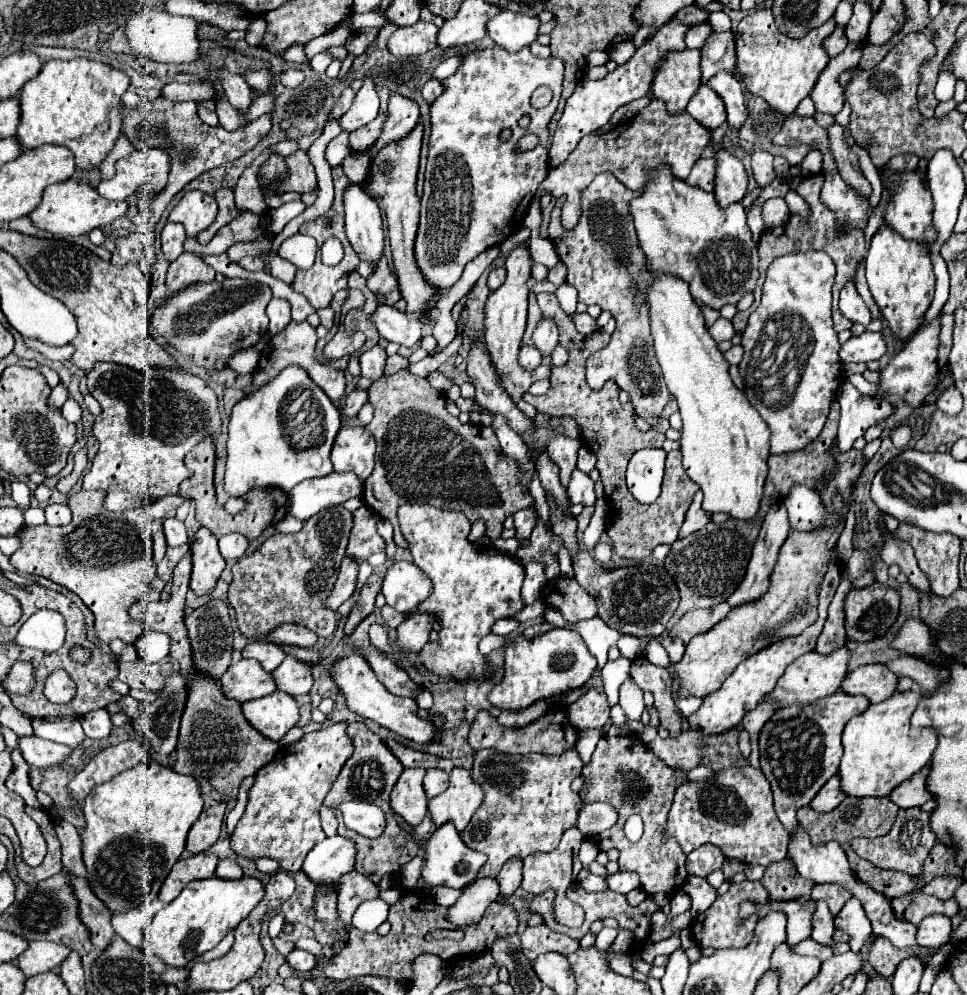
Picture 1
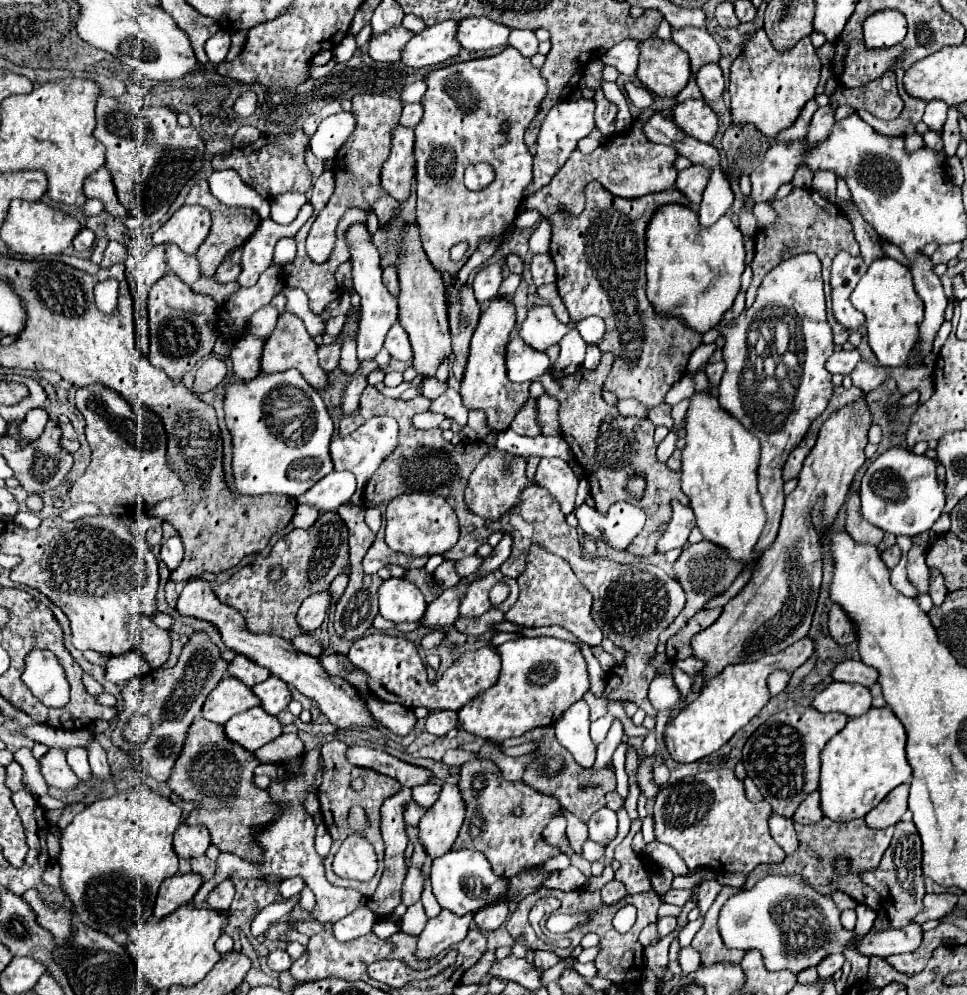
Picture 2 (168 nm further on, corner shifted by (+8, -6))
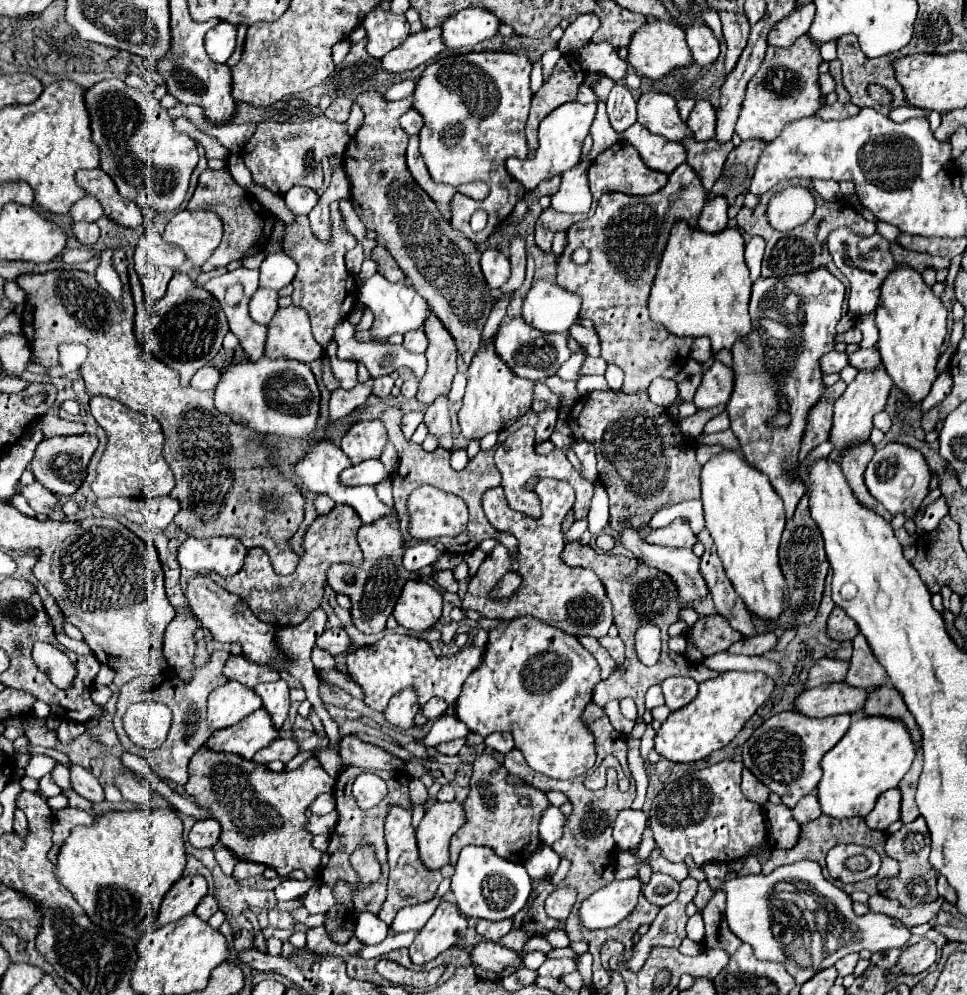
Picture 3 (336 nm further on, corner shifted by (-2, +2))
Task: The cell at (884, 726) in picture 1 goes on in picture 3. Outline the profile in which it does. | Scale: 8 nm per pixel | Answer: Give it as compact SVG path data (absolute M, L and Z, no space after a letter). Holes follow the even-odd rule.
M884 716L856 718L842 740L824 754L824 776L818 784L818 800L822 812L832 818L868 816L878 796L900 784L914 762L916 750L918 744L914 744L910 730L902 726L902 722Z

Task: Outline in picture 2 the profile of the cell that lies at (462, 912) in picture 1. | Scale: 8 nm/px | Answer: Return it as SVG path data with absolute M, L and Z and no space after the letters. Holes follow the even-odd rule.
M442 910L436 918L430 918L416 944L416 958L426 962L436 958L442 950L466 938L472 916L456 916L448 910Z

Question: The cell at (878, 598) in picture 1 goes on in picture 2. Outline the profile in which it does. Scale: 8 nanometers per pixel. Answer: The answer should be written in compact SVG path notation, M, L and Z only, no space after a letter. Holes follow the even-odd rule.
M832 606L828 612L828 630L832 640L836 640L840 646L856 642L856 632L848 616L842 612L840 606Z

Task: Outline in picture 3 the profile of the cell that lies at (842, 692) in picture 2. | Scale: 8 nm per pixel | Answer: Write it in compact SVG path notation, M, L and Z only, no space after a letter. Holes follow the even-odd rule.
M846 682L820 684L814 690L804 690L796 700L796 710L822 718L832 714L858 714L862 712L862 704L866 704L866 690L858 686L850 686Z

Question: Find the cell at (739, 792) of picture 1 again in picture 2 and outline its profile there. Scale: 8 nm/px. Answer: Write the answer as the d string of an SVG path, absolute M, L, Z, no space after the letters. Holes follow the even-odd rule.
M710 770L686 776L674 784L666 784L654 798L654 834L662 844L672 846L686 862L690 870L710 868L714 872L742 872L750 874L760 864L772 864L784 860L784 852L772 840L768 832L768 816L772 808L766 800L750 802L744 794L744 784L732 770Z

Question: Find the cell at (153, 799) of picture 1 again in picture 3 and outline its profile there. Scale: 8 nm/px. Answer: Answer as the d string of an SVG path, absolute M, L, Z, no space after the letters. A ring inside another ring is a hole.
M158 808L156 812L150 812L150 810L126 810L126 812L112 810L112 812L98 814L94 818L92 826L78 826L78 828L72 830L72 834L66 838L66 842L60 848L58 862L56 862L56 876L58 876L58 882L72 892L72 896L78 900L78 904L84 908L84 912L90 916L90 920L94 924L98 924L104 930L112 930L112 932L118 932L118 934L130 936L138 928L138 924L148 916L148 912L152 916L158 916L160 902L164 900L164 894L170 890L170 886L178 878L182 878L184 868L186 868L186 846L184 846L184 840L182 840L182 820L180 820L180 816L178 816L178 812L174 808Z

